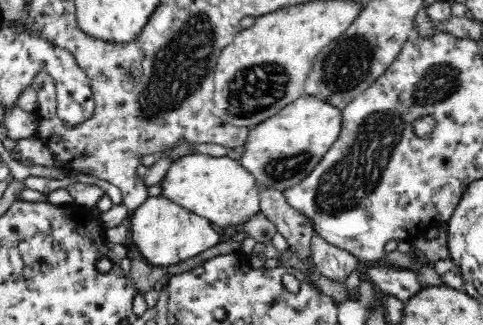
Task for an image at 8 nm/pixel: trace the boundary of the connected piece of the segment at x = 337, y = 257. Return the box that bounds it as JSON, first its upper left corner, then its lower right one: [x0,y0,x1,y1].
[310,230,358,281]

